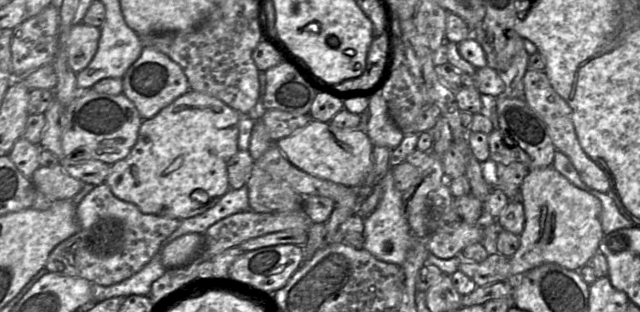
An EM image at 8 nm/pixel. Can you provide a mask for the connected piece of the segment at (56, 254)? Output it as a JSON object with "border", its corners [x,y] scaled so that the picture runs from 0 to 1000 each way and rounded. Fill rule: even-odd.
{"border":[[[164,587],[148,596],[119,657],[119,696],[123,740],[80,804],[70,862],[77,875],[134,894],[159,920],[188,907],[217,872],[283,708],[261,692],[225,686],[213,657],[183,635]]]}

